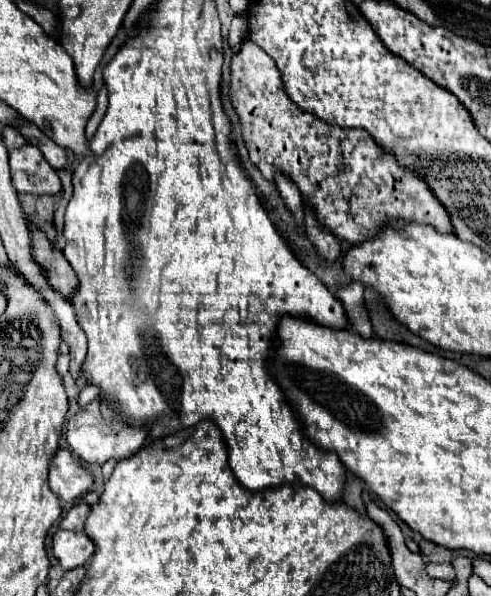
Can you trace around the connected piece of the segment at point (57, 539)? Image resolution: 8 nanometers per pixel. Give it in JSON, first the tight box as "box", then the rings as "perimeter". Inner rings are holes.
{"box":[51,531,93,571],"perimeter":[[[57,531],[53,535],[51,549],[63,571],[71,571],[89,563],[93,555],[93,543],[89,543],[85,533],[75,531]]]}

